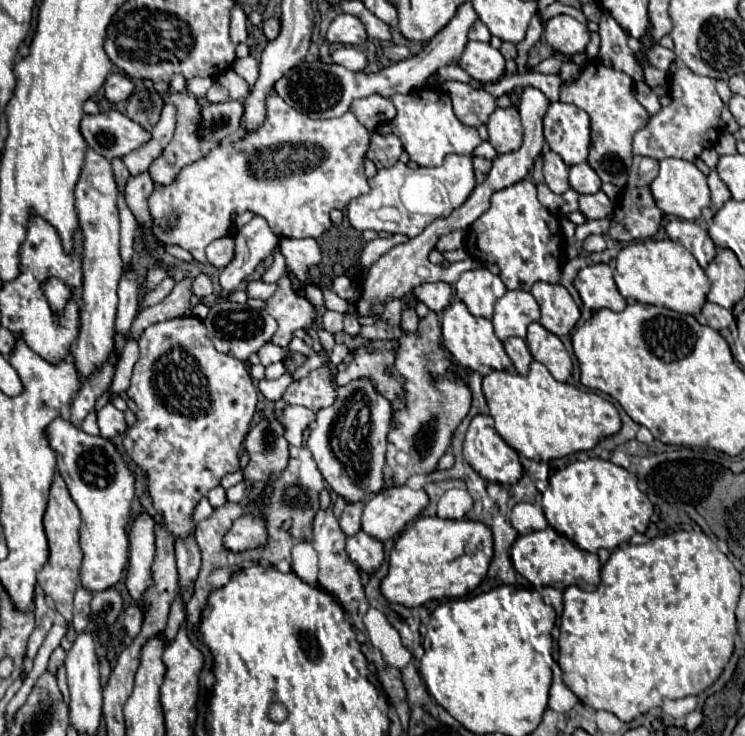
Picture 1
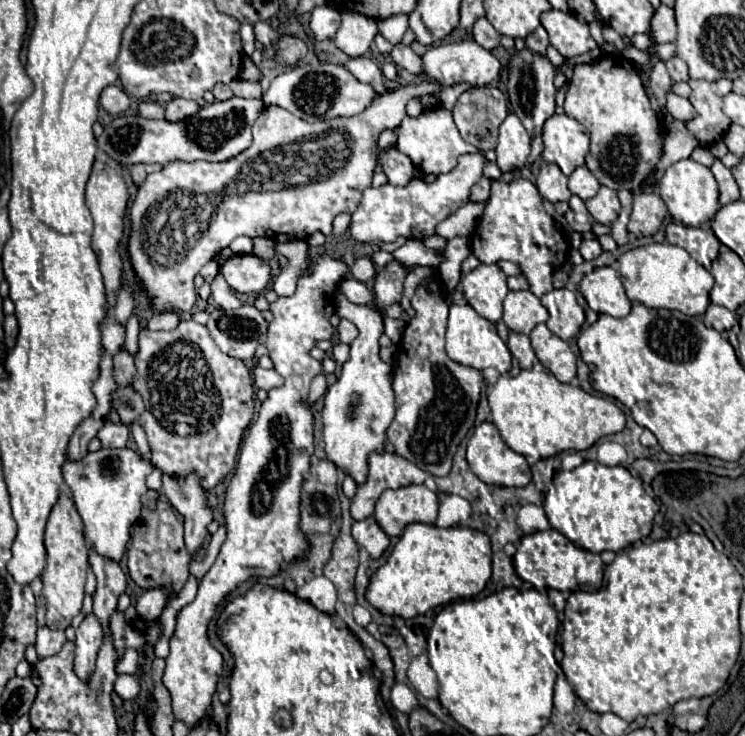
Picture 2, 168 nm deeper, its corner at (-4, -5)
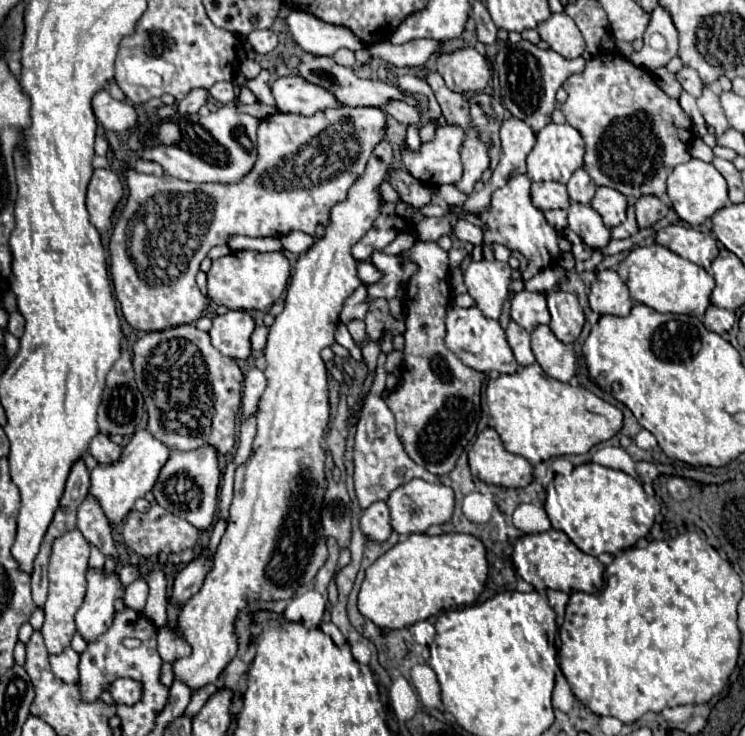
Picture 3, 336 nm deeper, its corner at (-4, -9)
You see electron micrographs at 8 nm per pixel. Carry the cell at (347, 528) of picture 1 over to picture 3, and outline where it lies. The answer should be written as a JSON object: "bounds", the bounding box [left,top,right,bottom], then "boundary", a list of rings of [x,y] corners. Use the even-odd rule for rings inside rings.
{"bounds":[353,354,439,510],"boundary":[[[385,354],[379,356],[379,364],[377,364],[377,376],[375,382],[371,386],[371,394],[367,396],[363,410],[361,410],[361,418],[357,424],[357,432],[355,432],[355,452],[353,452],[353,462],[355,462],[355,494],[359,500],[359,506],[365,510],[371,504],[385,500],[387,494],[391,490],[395,490],[397,486],[413,480],[413,478],[423,478],[427,482],[439,482],[439,478],[427,470],[423,470],[421,466],[415,466],[415,462],[407,456],[397,432],[395,432],[395,418],[391,414],[391,410],[387,410],[385,400],[381,398],[383,386],[385,386],[385,376],[387,372],[383,370],[385,364]]]}

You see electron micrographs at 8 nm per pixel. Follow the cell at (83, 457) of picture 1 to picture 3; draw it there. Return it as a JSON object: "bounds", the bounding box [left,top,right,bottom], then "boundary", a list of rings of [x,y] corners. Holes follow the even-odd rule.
{"bounds":[89,430,169,526],"boundary":[[[147,430],[135,432],[131,442],[123,448],[123,456],[111,466],[97,466],[91,470],[91,486],[89,494],[99,502],[111,526],[117,526],[125,520],[125,516],[133,510],[135,500],[143,498],[155,484],[163,462],[169,458],[169,448],[163,446],[157,438],[153,438]]]}

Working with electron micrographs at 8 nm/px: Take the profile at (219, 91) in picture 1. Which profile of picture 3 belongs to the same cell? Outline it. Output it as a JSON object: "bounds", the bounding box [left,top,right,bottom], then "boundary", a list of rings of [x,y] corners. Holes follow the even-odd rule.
{"bounds":[209,82,235,104],"boundary":[[[217,82],[211,90],[209,90],[211,98],[217,100],[219,104],[229,104],[235,100],[235,92],[233,92],[233,84],[231,82]]]}

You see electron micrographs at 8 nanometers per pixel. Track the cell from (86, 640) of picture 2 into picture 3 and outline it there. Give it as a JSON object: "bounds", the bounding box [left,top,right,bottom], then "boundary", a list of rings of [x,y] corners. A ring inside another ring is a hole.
{"bounds":[75,570,123,644],"boundary":[[[101,570],[87,572],[87,596],[75,614],[77,632],[87,644],[95,642],[107,626],[111,626],[111,618],[115,614],[113,604],[119,596],[123,596],[123,590],[115,574],[103,578]]]}

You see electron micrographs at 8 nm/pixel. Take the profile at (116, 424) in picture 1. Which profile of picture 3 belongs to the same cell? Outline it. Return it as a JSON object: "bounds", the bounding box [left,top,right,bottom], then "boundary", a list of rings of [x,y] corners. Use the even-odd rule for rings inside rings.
{"bounds":[89,434,121,464],"boundary":[[[97,434],[89,444],[89,452],[99,464],[111,464],[121,456],[121,446],[115,444],[109,436]]]}

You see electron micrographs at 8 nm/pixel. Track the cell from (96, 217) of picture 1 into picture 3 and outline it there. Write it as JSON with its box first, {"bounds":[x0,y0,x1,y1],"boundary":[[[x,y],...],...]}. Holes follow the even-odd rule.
{"bounds":[87,170,123,234],"boundary":[[[95,170],[87,188],[87,212],[91,224],[105,234],[111,228],[113,212],[123,198],[123,184],[111,170]]]}

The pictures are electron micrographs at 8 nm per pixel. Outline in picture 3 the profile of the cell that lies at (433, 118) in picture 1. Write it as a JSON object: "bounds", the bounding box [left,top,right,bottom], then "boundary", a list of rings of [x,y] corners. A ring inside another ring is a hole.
{"bounds":[401,124,465,186],"boundary":[[[457,124],[437,128],[431,142],[423,142],[419,150],[401,146],[405,168],[423,184],[439,186],[453,184],[461,178],[459,152],[465,140],[465,132]]]}

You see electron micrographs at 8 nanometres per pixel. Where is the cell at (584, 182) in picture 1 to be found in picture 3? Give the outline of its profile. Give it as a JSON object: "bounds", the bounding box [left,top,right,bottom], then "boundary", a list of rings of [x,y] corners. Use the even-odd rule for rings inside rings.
{"bounds":[567,170,597,204],"boundary":[[[577,170],[571,180],[567,182],[567,190],[569,190],[569,198],[573,202],[579,202],[579,204],[589,204],[591,198],[595,196],[595,190],[597,190],[597,184],[591,180],[591,176],[585,172],[585,170]]]}

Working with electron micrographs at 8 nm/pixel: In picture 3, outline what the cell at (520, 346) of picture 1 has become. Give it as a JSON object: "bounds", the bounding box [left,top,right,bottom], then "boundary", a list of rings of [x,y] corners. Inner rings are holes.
{"bounds":[507,320,535,366],"boundary":[[[513,320],[509,322],[507,326],[507,342],[515,354],[515,360],[521,364],[521,366],[529,366],[529,364],[535,364],[535,356],[531,352],[531,346],[529,346],[529,332],[525,332],[519,324],[515,324]]]}

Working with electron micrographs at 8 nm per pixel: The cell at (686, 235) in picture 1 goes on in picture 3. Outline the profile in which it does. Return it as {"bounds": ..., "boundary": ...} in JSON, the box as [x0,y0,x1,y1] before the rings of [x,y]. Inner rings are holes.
{"bounds":[655,224,719,268],"boundary":[[[669,224],[665,228],[659,228],[655,240],[657,244],[703,268],[707,268],[719,254],[717,242],[711,234],[705,234],[685,224]]]}

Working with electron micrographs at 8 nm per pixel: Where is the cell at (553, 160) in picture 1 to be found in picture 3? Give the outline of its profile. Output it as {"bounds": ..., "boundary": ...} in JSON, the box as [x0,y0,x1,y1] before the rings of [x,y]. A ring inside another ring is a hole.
{"bounds":[531,182,571,212],"boundary":[[[533,182],[531,184],[531,198],[533,198],[533,204],[543,212],[553,210],[553,208],[567,210],[571,204],[569,194],[567,194],[567,186],[561,182]]]}

